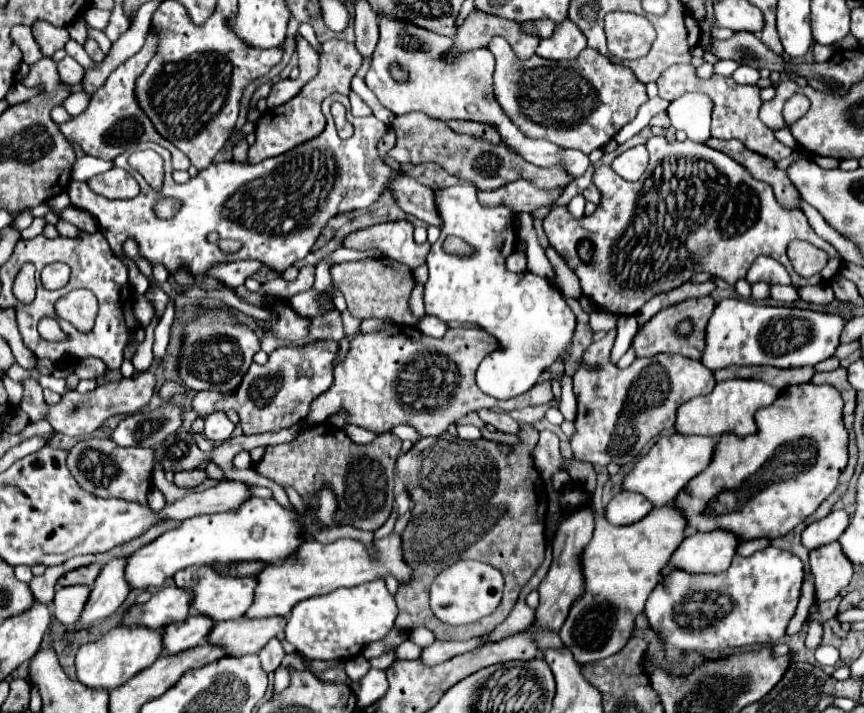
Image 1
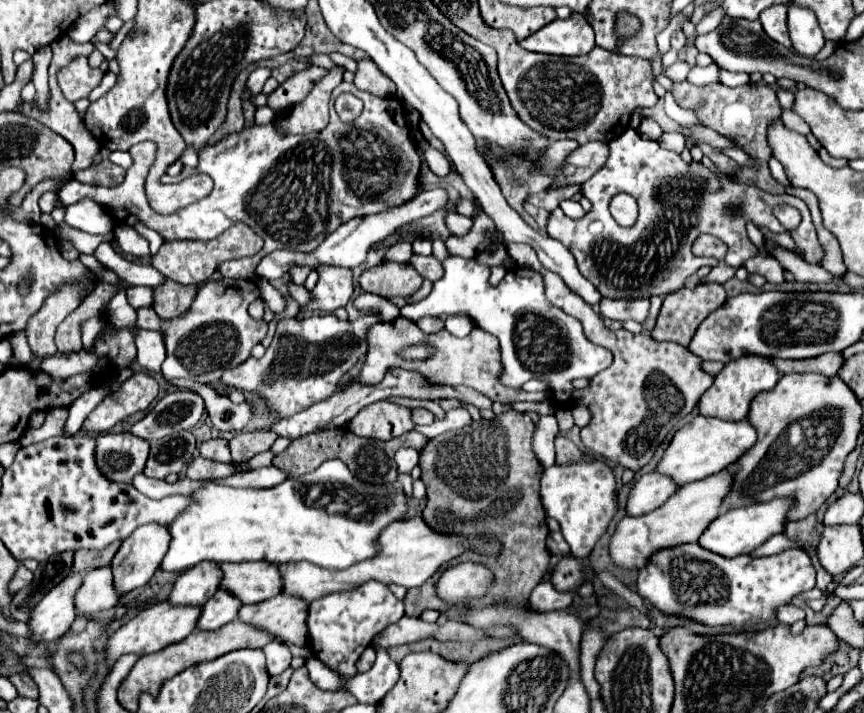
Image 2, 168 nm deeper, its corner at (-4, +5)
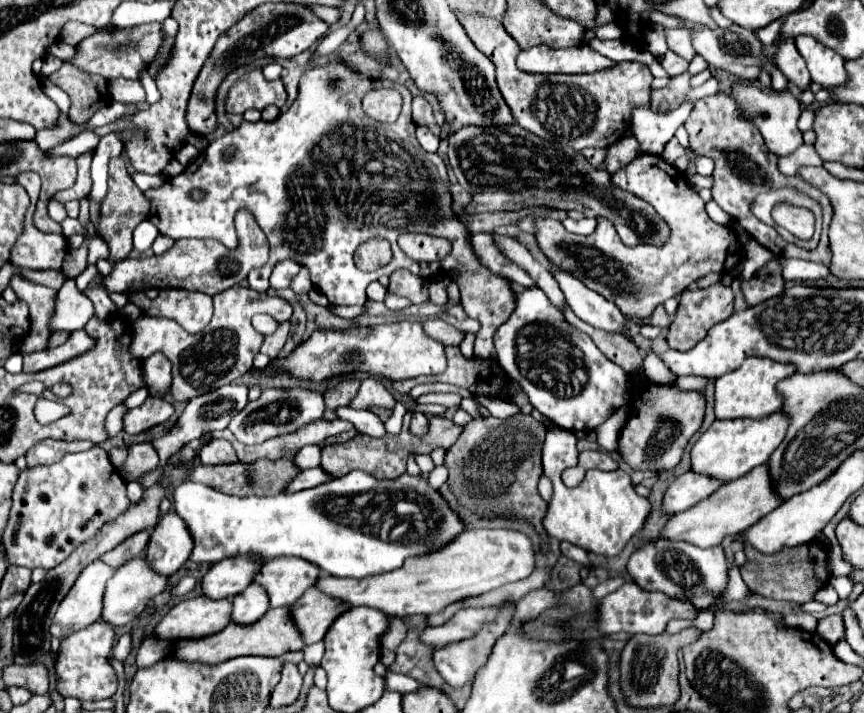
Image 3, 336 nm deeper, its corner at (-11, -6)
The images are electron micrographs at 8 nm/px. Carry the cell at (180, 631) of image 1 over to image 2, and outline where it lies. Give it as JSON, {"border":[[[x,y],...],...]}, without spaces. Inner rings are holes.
{"border":[[[217,590],[215,596],[201,608],[197,628],[201,628],[201,630],[217,630],[217,628],[225,626],[227,622],[235,620],[239,608],[241,608],[241,602],[233,594]]]}

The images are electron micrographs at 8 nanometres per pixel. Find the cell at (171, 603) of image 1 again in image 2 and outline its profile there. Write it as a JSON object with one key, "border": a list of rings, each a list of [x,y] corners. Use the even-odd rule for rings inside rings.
{"border":[[[201,562],[187,568],[175,582],[169,604],[173,606],[203,606],[219,588],[221,570],[213,562]]]}

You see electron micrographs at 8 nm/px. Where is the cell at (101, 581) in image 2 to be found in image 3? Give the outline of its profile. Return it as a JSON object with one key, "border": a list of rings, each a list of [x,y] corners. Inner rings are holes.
{"border":[[[146,555],[134,557],[134,559],[130,559],[128,563],[124,563],[122,567],[118,567],[116,573],[114,573],[114,577],[108,581],[108,585],[106,585],[106,595],[104,595],[102,619],[108,621],[108,623],[112,623],[114,627],[122,627],[122,625],[126,625],[126,623],[132,623],[132,621],[144,611],[148,599],[152,599],[152,597],[160,595],[162,591],[166,591],[166,587],[168,587],[168,577],[158,575],[158,573],[150,567]]]}

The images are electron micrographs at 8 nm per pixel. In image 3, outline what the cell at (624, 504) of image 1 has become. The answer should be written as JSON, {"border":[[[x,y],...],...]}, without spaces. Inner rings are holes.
{"border":[[[686,471],[684,475],[676,477],[674,483],[668,487],[664,495],[664,511],[666,513],[680,513],[694,507],[698,501],[712,495],[722,483],[716,479],[708,479],[706,475],[696,475],[696,471]]]}

